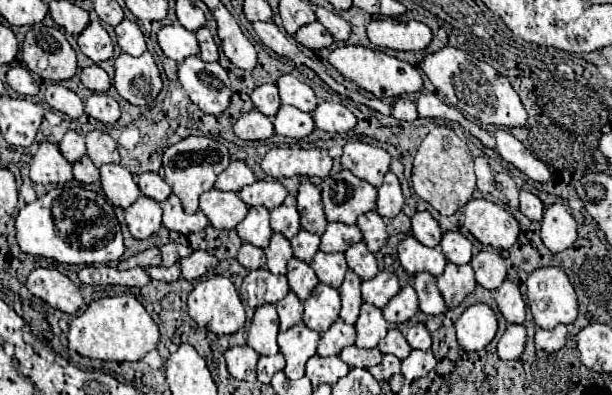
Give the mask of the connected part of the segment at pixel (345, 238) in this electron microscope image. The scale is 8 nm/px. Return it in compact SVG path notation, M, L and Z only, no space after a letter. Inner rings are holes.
M330 222L326 226L326 232L322 234L322 252L346 252L352 244L362 240L362 230L354 224L342 224L342 222Z

